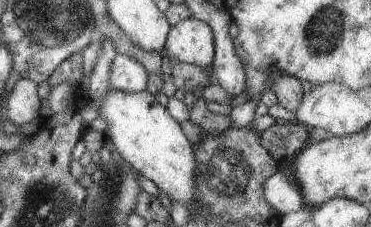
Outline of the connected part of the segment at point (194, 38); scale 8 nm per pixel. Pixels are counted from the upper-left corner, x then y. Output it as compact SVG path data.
M193 16L183 19L171 27L163 53L181 63L203 65L212 77L215 44L211 26Z

